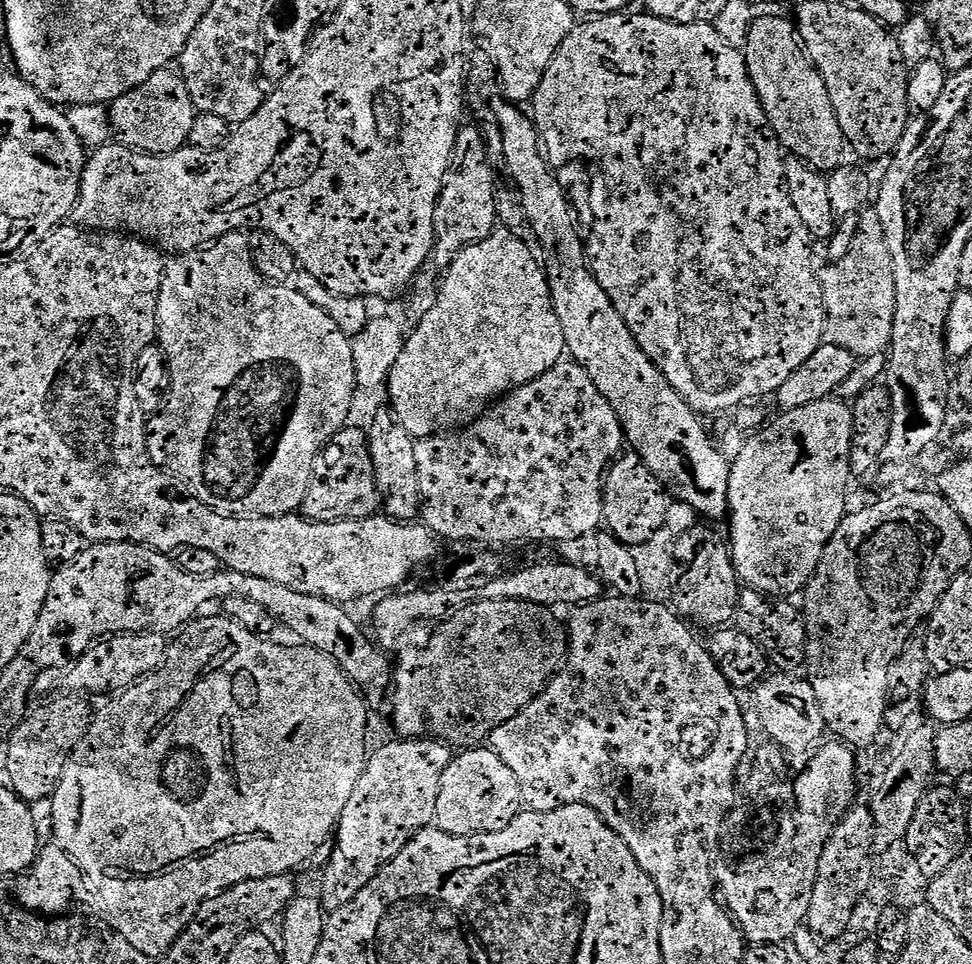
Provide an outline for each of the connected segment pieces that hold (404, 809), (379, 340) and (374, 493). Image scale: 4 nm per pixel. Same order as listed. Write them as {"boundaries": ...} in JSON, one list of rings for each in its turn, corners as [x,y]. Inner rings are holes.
{"boundaries":[[[[392,738],[389,744],[369,755],[367,766],[354,792],[350,796],[340,815],[340,823],[334,832],[334,848],[328,858],[322,876],[322,894],[320,901],[325,913],[337,912],[352,902],[356,895],[363,890],[379,872],[400,853],[413,838],[424,828],[433,825],[438,806],[438,786],[446,766],[451,762],[453,753],[449,745],[438,740],[409,740],[407,738]]],[[[440,232],[435,234],[435,246],[425,265],[412,283],[410,300],[398,305],[394,314],[388,314],[377,320],[370,320],[362,332],[351,337],[351,353],[354,361],[354,372],[357,387],[361,390],[380,389],[387,383],[390,370],[396,364],[398,355],[404,349],[407,337],[421,324],[426,314],[434,310],[437,305],[437,294],[439,292],[440,271],[447,269],[448,261],[440,256]]],[[[345,426],[324,447],[312,467],[312,480],[302,505],[305,520],[338,522],[339,520],[364,520],[377,515],[381,507],[378,486],[374,478],[374,462],[370,462],[370,446],[365,429]]]]}

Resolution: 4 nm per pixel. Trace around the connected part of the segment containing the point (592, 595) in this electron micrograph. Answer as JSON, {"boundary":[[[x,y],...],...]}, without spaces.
{"boundary":[[[532,564],[529,568],[520,568],[517,572],[508,572],[505,576],[496,576],[493,580],[485,579],[485,600],[517,600],[527,604],[537,604],[545,610],[553,610],[559,604],[579,606],[589,604],[591,600],[601,599],[606,588],[595,571],[587,572],[576,564]]]}

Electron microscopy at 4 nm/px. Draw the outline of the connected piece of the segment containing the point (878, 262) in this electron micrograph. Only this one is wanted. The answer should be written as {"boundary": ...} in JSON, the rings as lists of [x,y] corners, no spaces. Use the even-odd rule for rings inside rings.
{"boundary":[[[875,210],[861,215],[860,232],[846,258],[829,263],[818,279],[824,295],[824,334],[827,343],[850,350],[857,358],[876,356],[892,343],[896,287],[892,255]]]}

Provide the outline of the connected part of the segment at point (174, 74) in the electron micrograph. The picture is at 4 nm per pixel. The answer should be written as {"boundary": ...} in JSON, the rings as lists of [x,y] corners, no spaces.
{"boundary":[[[176,70],[155,72],[142,82],[142,86],[112,101],[110,111],[115,143],[124,144],[136,152],[146,152],[149,156],[165,156],[185,147],[198,115],[190,90],[186,90],[186,82]]]}

